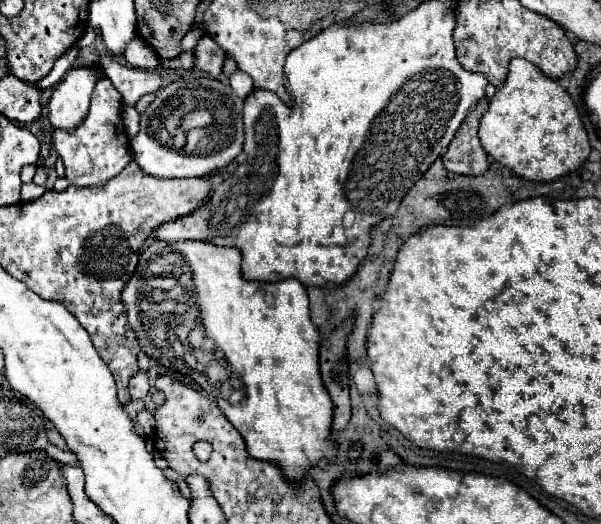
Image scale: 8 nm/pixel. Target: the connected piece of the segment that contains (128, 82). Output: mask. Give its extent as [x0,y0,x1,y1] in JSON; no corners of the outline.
[101,55,161,105]

